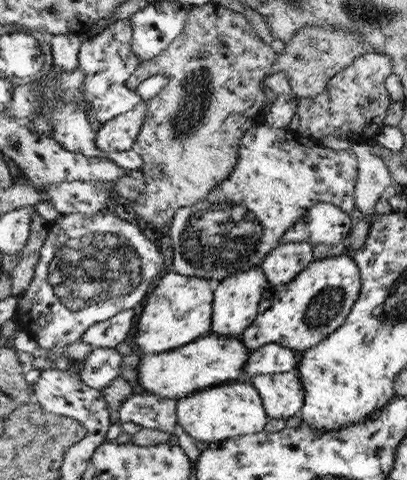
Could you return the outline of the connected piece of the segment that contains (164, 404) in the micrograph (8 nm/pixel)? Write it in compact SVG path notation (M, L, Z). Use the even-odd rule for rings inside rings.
M137 389L119 407L120 422L134 422L173 434L176 424L176 401Z

